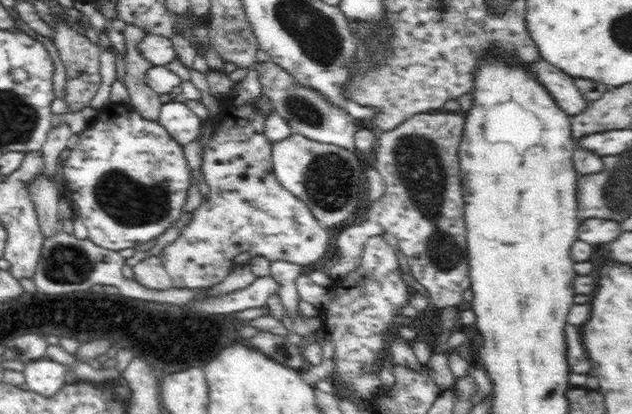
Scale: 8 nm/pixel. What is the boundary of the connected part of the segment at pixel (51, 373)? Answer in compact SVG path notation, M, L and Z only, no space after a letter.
M47 357L29 361L23 371L24 383L29 390L50 397L61 390L67 372L74 372L73 365L62 364Z

